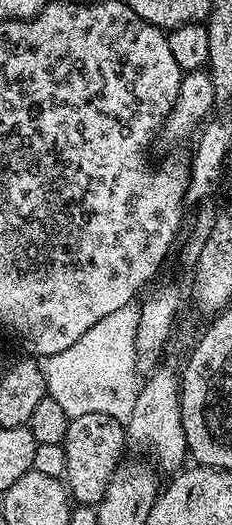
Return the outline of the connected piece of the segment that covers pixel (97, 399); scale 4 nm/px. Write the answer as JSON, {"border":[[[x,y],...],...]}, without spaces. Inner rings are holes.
{"border":[[[136,304],[121,307],[114,314],[107,315],[95,323],[78,342],[71,344],[58,355],[48,358],[44,368],[47,395],[55,399],[55,403],[61,404],[70,419],[79,415],[107,414],[122,423],[129,421],[141,386],[141,368],[137,364],[140,318],[140,308]]]}

